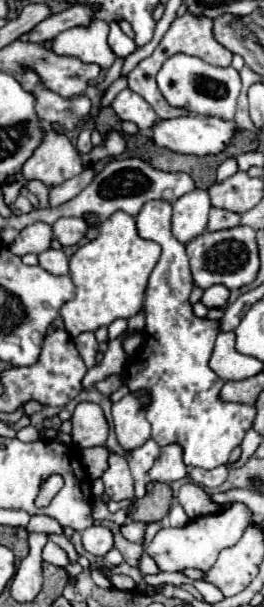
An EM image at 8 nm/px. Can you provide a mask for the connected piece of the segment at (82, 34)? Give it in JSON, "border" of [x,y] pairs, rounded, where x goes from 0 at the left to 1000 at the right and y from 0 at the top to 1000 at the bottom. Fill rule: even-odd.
{"border":[[[345,33],[314,43],[277,43],[269,49],[246,49],[193,69],[193,86],[216,92],[277,92],[299,96],[322,105],[367,105],[383,112],[375,125],[345,132],[345,142],[367,142],[398,132],[398,122],[413,109],[436,102],[436,86],[420,82],[405,69],[413,40],[390,33]]]}

